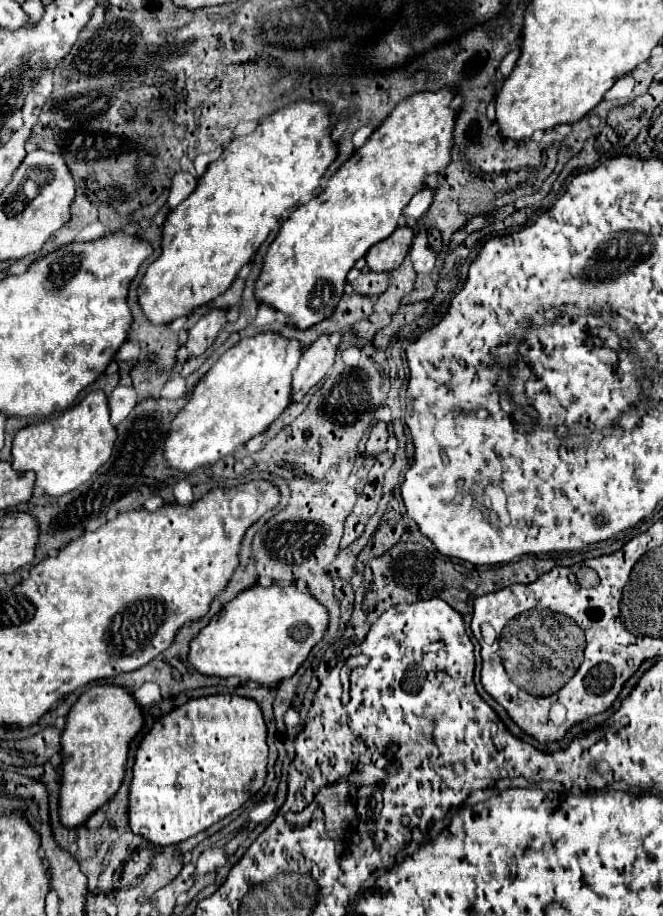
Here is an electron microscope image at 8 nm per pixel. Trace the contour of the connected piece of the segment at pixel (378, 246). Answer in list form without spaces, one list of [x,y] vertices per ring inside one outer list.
[[[409,227],[395,229],[385,241],[375,243],[367,251],[367,255],[365,255],[367,267],[375,273],[385,273],[385,271],[397,269],[403,263],[407,251],[411,247],[411,241],[413,241],[413,231]]]

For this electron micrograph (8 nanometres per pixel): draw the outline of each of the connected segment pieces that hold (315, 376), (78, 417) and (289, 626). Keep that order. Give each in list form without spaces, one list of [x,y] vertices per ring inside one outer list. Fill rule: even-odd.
[[[321,335],[311,347],[307,347],[299,359],[299,367],[293,375],[291,385],[291,403],[299,403],[303,395],[317,385],[335,361],[337,347],[329,341],[329,335]]]
[[[91,391],[83,397],[83,401],[79,401],[75,407],[67,409],[59,417],[17,431],[11,449],[11,467],[15,471],[33,471],[35,487],[39,487],[49,497],[59,497],[83,485],[103,463],[107,463],[115,439],[117,431],[109,423],[105,393]]]
[[[253,585],[241,591],[233,601],[225,603],[223,609],[205,625],[197,637],[191,641],[189,649],[189,663],[207,677],[237,677],[239,683],[257,683],[257,685],[273,685],[275,681],[291,677],[301,663],[307,659],[313,645],[321,641],[327,631],[327,609],[309,593],[301,593],[295,585]]]

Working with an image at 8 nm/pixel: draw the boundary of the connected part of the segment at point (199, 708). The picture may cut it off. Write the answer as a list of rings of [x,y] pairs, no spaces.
[[[209,695],[209,697],[197,697],[197,699],[189,699],[187,703],[173,707],[167,715],[161,715],[155,725],[151,727],[151,731],[145,733],[145,737],[141,739],[137,753],[135,753],[135,763],[133,763],[133,779],[131,779],[131,789],[129,789],[129,805],[127,805],[127,817],[129,817],[129,827],[135,835],[145,837],[147,841],[155,843],[155,845],[173,845],[173,843],[181,843],[193,835],[197,835],[199,831],[205,831],[207,827],[211,827],[213,823],[221,821],[223,817],[227,817],[229,813],[233,813],[235,809],[239,809],[245,801],[249,801],[265,783],[267,777],[267,727],[261,715],[259,705],[253,699],[247,697],[239,697],[239,695]]]

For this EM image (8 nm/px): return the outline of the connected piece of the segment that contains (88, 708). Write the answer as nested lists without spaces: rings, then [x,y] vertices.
[[[113,685],[87,689],[71,707],[61,735],[61,775],[59,775],[59,821],[67,829],[83,825],[119,789],[125,775],[129,741],[143,727],[141,709],[131,691]]]

